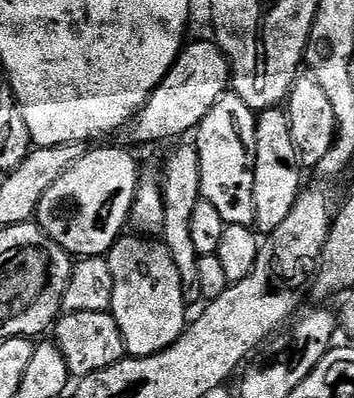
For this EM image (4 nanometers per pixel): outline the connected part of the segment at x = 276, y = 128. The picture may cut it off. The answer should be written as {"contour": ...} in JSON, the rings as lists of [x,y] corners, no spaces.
{"contour":[[[281,109],[260,112],[257,115],[255,145],[255,227],[262,236],[272,236],[279,225],[287,221],[287,213],[291,213],[303,190],[301,171],[303,172],[303,167],[297,157],[295,141],[291,141],[288,114]]]}

